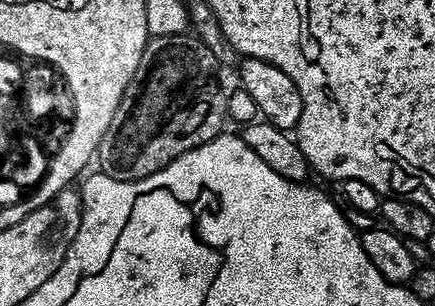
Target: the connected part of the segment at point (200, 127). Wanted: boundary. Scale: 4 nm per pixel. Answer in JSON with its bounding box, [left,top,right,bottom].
[99,35,229,179]

